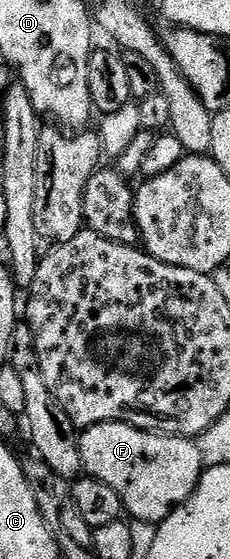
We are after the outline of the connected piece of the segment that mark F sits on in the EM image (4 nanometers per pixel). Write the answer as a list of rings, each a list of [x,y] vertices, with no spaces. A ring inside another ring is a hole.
[[[109,421],[103,425],[92,425],[79,436],[82,468],[89,476],[108,483],[116,495],[120,495],[122,508],[133,520],[161,523],[176,507],[180,507],[192,495],[202,478],[204,466],[200,451],[189,437],[168,437],[165,433],[152,433],[138,429],[135,425],[121,425]]]

